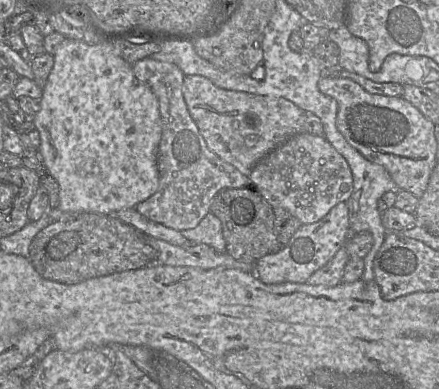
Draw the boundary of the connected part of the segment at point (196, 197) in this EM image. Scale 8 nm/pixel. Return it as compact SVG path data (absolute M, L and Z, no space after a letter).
M151 57L136 62L134 76L155 95L159 104L162 137L158 151L159 187L155 194L136 206L147 219L177 230L195 228L210 212L213 197L222 189L251 188L249 177L211 152L191 118L182 87L184 73L176 65Z

